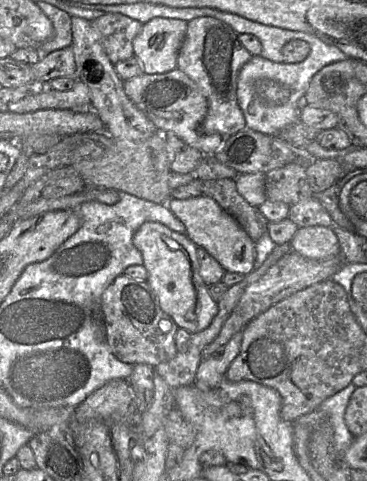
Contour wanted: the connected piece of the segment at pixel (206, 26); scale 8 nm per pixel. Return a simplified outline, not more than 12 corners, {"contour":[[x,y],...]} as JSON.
{"contour":[[216,17],[188,22],[177,67],[204,92],[205,133],[246,128],[238,75],[252,54]]}

